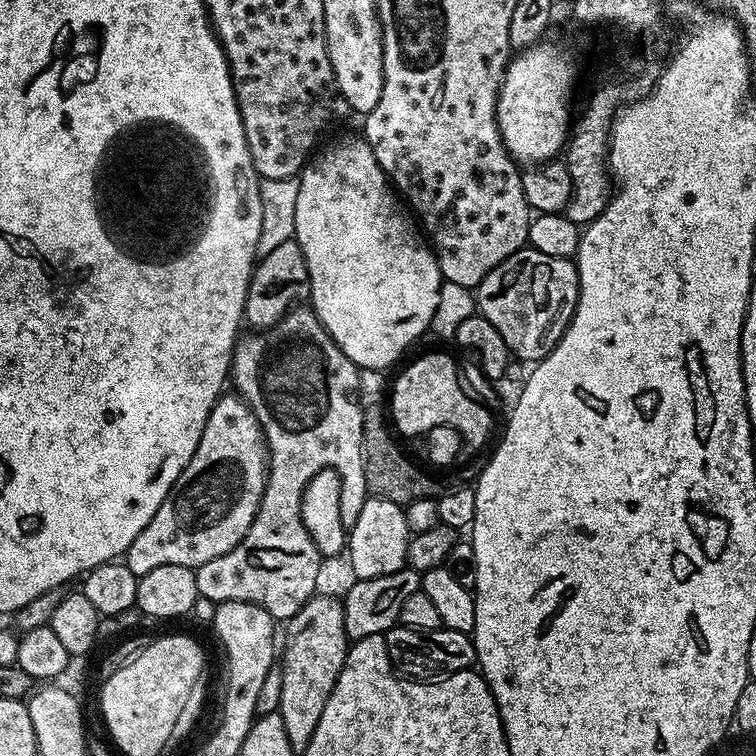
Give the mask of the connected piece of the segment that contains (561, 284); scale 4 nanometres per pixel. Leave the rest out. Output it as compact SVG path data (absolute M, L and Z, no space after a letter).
M523 247L506 262L494 266L474 289L479 315L485 316L506 342L509 353L520 360L539 362L558 346L568 328L580 293L580 275L571 259L550 258Z

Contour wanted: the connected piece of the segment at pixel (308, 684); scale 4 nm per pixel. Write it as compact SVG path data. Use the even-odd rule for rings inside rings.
M317 594L287 621L288 637L284 640L284 661L279 661L282 670L282 698L280 717L290 738L293 753L302 754L314 738L318 718L326 710L326 702L338 682L338 674L346 662L350 641L344 625L344 605L332 596Z

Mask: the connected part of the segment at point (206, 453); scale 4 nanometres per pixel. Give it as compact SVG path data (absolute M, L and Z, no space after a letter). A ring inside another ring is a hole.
M221 395L210 410L210 418L202 430L198 450L194 450L194 458L186 462L186 470L178 474L174 486L166 494L162 506L158 506L154 518L150 518L142 534L138 534L138 538L134 538L128 548L126 563L137 578L150 574L150 570L158 566L186 566L193 570L201 568L206 562L234 550L234 546L238 546L242 538L246 538L244 512L253 511L254 493L263 489L264 483L268 481L266 445L260 424L252 417L247 402L240 399L239 395L228 395Z

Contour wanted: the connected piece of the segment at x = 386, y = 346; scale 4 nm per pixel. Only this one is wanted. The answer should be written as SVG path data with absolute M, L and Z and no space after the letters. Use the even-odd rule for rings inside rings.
M363 138L340 140L337 144L330 145L325 152L319 152L317 151L309 159L298 177L300 185L298 186L297 209L294 210L294 226L296 229L301 233L303 231L312 232L312 241L308 241L306 238L300 240L300 249L306 258L306 266L308 267L310 307L322 322L322 326L330 334L330 338L334 338L334 342L342 350L342 354L346 354L346 358L350 358L350 362L354 362L357 368L361 370L388 368L423 332L427 333L432 327L434 306L438 306L438 290L442 283L436 253L422 239L413 217L409 215L405 205L398 199L388 176L382 170L382 166L378 166L378 158L374 158L374 150L370 150L367 140Z

